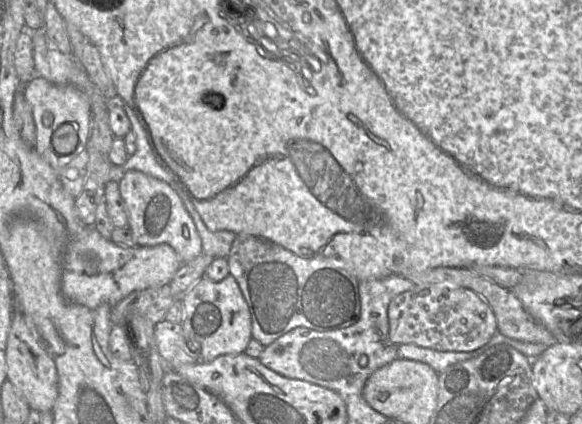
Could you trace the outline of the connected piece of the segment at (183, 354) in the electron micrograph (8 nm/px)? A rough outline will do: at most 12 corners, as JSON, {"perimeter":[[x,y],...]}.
{"perimeter":[[181,323],[154,325],[168,370],[200,361],[200,344],[187,341]]}

